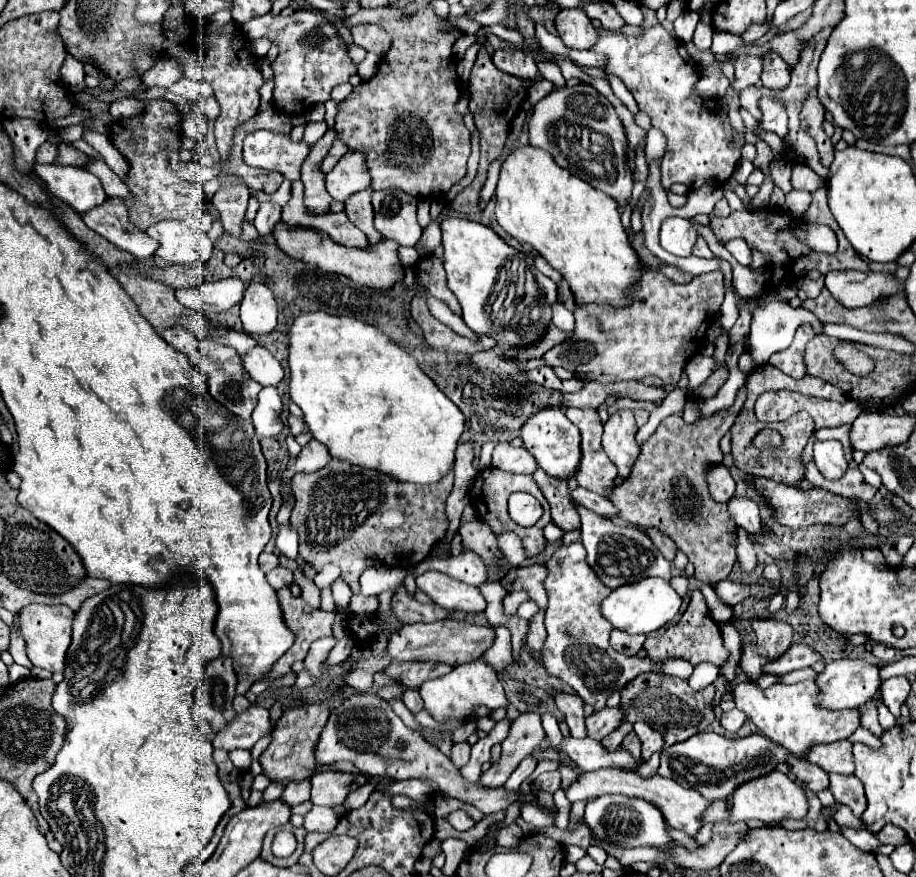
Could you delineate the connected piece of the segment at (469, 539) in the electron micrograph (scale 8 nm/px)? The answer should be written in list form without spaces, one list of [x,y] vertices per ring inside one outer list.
[[[472,520],[460,524],[458,534],[462,536],[462,544],[470,550],[474,550],[488,566],[500,566],[504,564],[500,560],[500,552],[496,548],[496,536],[494,532],[482,522],[482,520]]]

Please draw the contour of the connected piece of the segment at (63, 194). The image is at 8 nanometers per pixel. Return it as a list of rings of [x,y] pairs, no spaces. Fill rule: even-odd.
[[[34,164],[38,176],[48,184],[48,190],[62,202],[84,214],[94,206],[102,204],[100,180],[80,166],[60,164]]]

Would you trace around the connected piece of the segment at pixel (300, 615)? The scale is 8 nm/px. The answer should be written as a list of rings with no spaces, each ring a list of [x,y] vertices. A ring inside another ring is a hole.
[[[290,588],[278,590],[278,604],[282,610],[282,620],[292,630],[296,640],[294,640],[292,648],[262,678],[268,682],[290,674],[292,664],[296,660],[306,658],[312,642],[316,642],[318,638],[324,638],[324,636],[332,636],[332,622],[334,622],[334,614],[312,608],[302,598],[294,598],[290,594]]]

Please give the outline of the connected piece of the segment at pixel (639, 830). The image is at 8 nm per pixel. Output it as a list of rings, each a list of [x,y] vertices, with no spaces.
[[[604,794],[600,798],[594,798],[586,804],[584,820],[596,840],[604,840],[608,844],[622,846],[622,848],[652,846],[652,848],[660,848],[660,850],[670,850],[670,844],[674,842],[672,836],[668,834],[668,824],[664,820],[662,812],[652,802],[640,800],[634,796]]]

